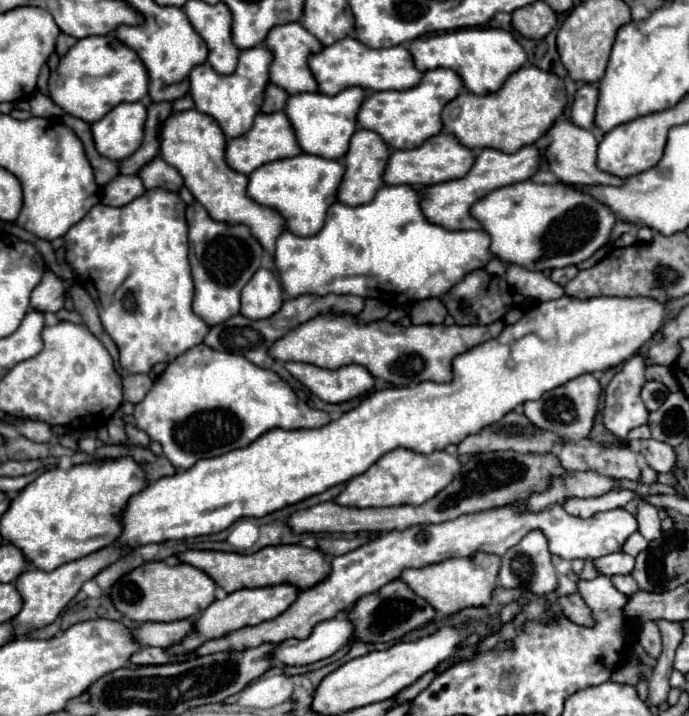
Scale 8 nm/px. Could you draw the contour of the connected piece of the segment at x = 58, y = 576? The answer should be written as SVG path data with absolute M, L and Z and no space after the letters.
M109 545L109 547L105 547L101 551L95 551L95 553L87 555L87 557L81 557L77 561L71 561L71 563L65 563L65 565L57 567L51 573L41 571L41 569L35 569L35 567L29 569L29 571L25 571L25 573L21 573L19 579L15 581L15 587L17 587L17 591L23 597L23 609L13 619L17 623L15 625L15 633L17 635L23 635L23 633L27 633L31 629L37 629L37 627L43 627L43 625L53 623L59 617L59 613L67 607L67 603L79 593L79 589L81 589L81 585L85 581L93 579L101 569L109 567L119 557L123 557L125 553L129 553L129 549L127 551L119 551L119 547L111 547Z

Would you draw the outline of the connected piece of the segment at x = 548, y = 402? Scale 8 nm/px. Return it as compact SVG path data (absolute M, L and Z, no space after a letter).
M585 373L577 379L571 379L569 383L561 385L561 387L555 387L553 391L547 391L537 401L527 401L525 415L539 429L547 429L547 431L553 431L561 437L567 437L567 441L579 441L579 439L587 437L593 427L593 417L597 413L599 395L601 395L601 385L597 383L597 379L593 375Z

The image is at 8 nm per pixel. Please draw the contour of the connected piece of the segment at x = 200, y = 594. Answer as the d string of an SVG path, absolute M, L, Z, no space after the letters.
M161 561L161 563L145 563L133 569L131 573L123 575L111 587L111 599L117 611L121 611L127 619L135 623L147 621L171 623L187 617L197 617L201 611L205 611L215 601L215 589L217 583L205 571L199 571L197 567L191 567L187 563L169 565Z

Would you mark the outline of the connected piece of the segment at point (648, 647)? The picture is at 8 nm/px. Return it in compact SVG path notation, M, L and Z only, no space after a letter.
M647 621L647 623L641 625L639 643L649 657L657 659L661 655L661 633L659 633L659 627L653 621Z

